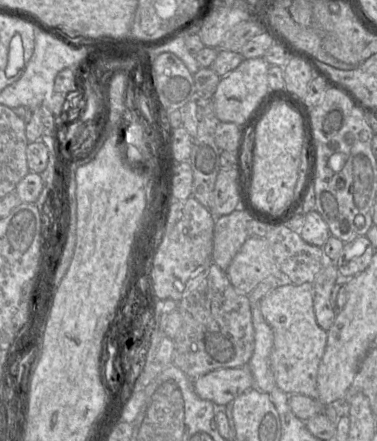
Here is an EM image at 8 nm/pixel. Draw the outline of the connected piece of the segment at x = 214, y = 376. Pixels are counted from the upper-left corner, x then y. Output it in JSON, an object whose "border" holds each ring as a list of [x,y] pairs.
{"border":[[[248,366],[216,369],[193,380],[196,394],[201,399],[213,402],[216,406],[225,406],[232,403],[237,396],[253,386],[253,376]]]}

